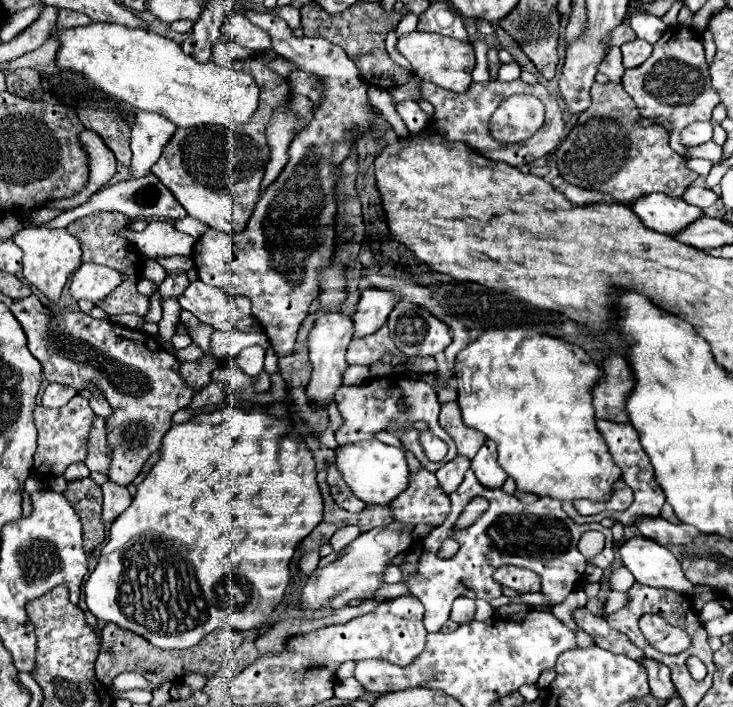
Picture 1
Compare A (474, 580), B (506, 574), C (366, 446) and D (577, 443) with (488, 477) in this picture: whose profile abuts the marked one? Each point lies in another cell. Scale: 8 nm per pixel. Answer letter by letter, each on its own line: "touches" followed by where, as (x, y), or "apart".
A: touches (481, 483)
B: apart
C: apart
D: touches (497, 457)

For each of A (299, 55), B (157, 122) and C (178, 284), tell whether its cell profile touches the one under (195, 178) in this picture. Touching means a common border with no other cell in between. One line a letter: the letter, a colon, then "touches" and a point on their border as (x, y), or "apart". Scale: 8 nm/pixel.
A: touches (246, 222)
B: touches (163, 151)
C: apart

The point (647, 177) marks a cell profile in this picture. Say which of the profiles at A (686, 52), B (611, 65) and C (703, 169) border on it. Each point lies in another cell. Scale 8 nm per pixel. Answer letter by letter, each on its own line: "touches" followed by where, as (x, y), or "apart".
A: touches (632, 99)
B: touches (615, 83)
C: touches (690, 168)

